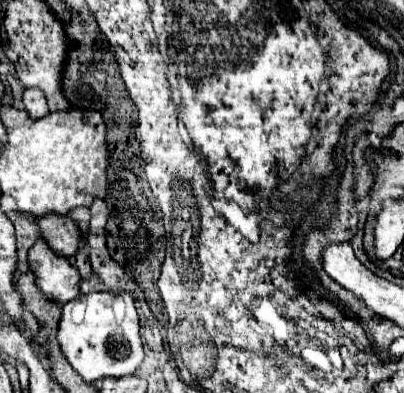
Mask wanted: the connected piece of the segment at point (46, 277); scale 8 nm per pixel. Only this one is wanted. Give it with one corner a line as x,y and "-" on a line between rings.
42,239
28,251
28,265
36,277
36,287
54,303
68,303
80,295
80,273
66,257
54,255

